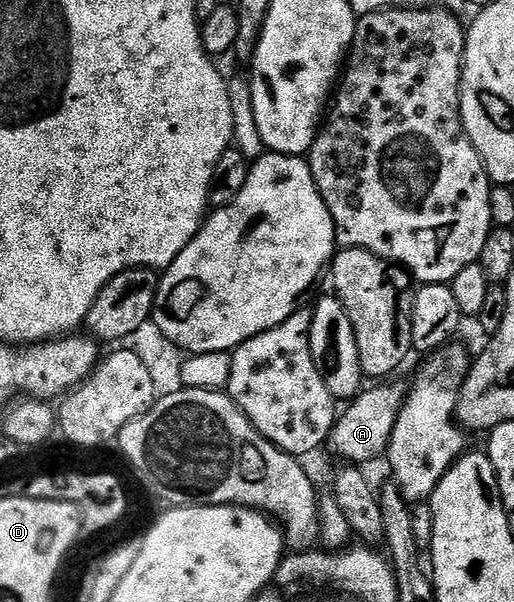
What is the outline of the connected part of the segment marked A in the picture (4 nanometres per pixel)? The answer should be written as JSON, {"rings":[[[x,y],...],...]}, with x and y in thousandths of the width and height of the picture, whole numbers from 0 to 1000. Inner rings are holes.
{"rings":[[[753,635],[739,645],[716,643],[700,650],[689,664],[673,673],[675,678],[658,686],[652,706],[644,711],[640,744],[660,757],[669,757],[669,766],[691,774],[714,774],[720,764],[751,759],[753,743],[765,721],[765,708],[784,678],[788,663],[786,646],[759,645]]]}

